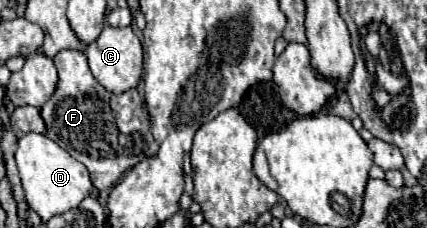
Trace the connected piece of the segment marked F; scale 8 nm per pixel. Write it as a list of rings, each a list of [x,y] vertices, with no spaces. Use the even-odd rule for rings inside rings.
[[[73,49],[61,51],[55,57],[55,67],[59,71],[59,85],[53,97],[41,109],[41,115],[47,125],[47,137],[53,139],[65,151],[69,151],[71,157],[75,157],[89,169],[91,181],[99,191],[111,189],[111,185],[115,185],[125,171],[135,167],[141,159],[157,153],[159,145],[151,135],[151,121],[149,117],[145,119],[143,111],[129,109],[129,105],[137,105],[135,101],[129,103],[129,101],[121,101],[119,97],[119,105],[113,105],[113,95],[111,93],[105,95],[105,89],[91,75],[85,53]],[[121,109],[123,113],[127,113],[123,117],[133,117],[133,119],[125,119],[125,127],[123,127],[125,133],[117,125],[117,113],[121,113]],[[105,131],[113,131],[111,135],[107,135],[107,139],[111,141],[105,141]]]

